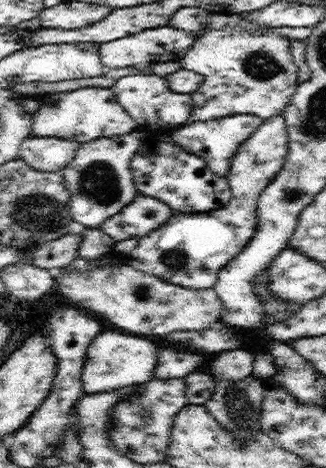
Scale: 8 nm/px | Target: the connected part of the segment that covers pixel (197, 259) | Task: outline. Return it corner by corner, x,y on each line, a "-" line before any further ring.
283,116
268,119
235,156
231,174
228,176
234,191
230,205
201,215
176,212
166,226
161,226
153,234
140,239
139,245
129,255
130,262
141,271
158,275
180,286
200,290
217,286
222,270
241,255
258,234
260,200
266,189
278,178
278,174
282,173
290,150
286,119

